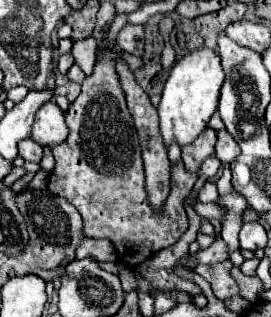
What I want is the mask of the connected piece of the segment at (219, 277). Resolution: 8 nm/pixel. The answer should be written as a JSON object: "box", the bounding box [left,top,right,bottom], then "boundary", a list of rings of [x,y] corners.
{"box":[196,260,238,300],"boundary":[[[226,260],[226,262],[220,262],[220,264],[212,264],[212,266],[200,264],[200,266],[196,266],[196,272],[204,280],[210,282],[214,296],[224,300],[224,298],[230,298],[230,296],[238,294],[238,284],[230,276],[230,268],[232,268],[232,262]]]}

